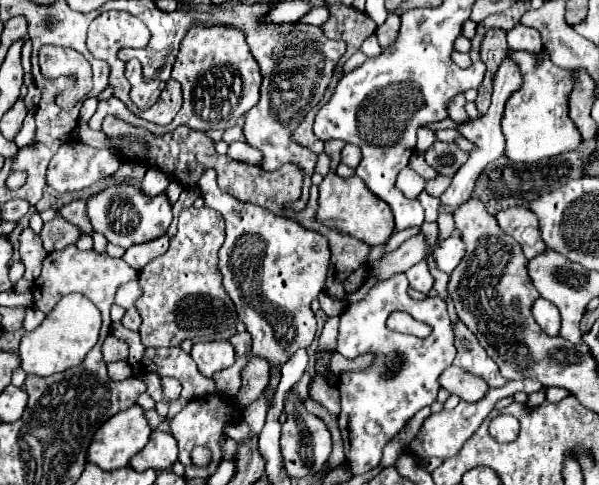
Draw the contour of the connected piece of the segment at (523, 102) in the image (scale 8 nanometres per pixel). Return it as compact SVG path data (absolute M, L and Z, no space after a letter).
M526 51L514 53L514 61L522 69L524 85L516 91L504 109L502 133L506 137L504 155L516 163L534 163L566 151L574 151L580 145L580 133L568 117L568 93L574 87L572 73L550 63L550 57L542 53L542 63L536 65L534 55Z

